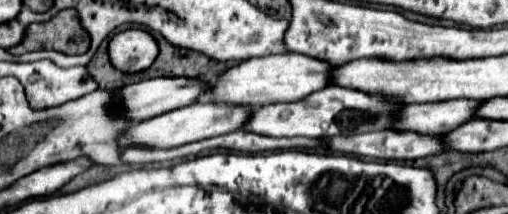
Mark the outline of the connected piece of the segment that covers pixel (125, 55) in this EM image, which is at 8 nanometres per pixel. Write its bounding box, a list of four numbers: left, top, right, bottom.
[108,30,158,74]

